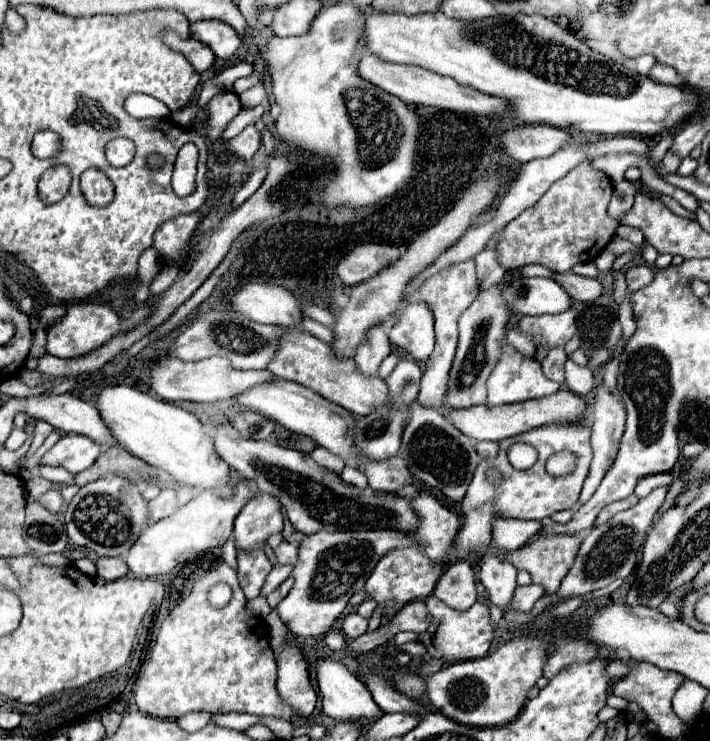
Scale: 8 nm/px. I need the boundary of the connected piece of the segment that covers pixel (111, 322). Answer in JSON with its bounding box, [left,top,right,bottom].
[47,302,151,358]

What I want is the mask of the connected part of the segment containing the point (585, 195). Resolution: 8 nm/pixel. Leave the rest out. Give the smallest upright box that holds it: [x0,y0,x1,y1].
[497,162,617,272]

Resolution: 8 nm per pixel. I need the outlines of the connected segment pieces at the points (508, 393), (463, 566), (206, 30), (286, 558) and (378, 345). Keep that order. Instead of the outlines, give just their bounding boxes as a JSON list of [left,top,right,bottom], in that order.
[[487,344,561,406],[433,560,475,612],[189,20,239,60],[275,542,297,566],[355,326,391,376]]

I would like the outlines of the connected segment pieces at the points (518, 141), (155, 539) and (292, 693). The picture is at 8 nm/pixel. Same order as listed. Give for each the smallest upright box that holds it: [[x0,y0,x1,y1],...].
[[501,126,573,162],[125,480,255,578],[277,640,317,716]]

